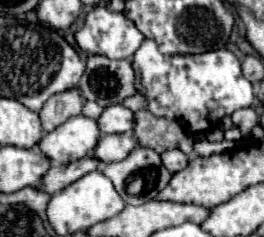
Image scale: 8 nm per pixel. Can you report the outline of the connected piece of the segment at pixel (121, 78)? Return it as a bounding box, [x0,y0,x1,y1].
[80,56,136,108]

